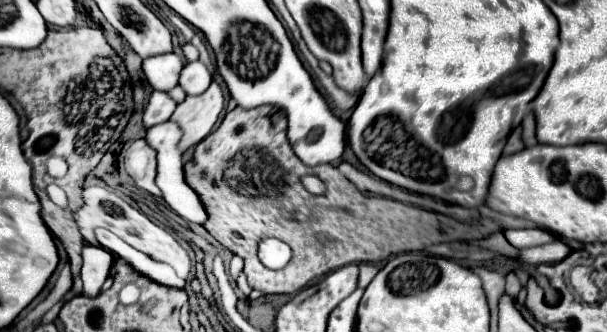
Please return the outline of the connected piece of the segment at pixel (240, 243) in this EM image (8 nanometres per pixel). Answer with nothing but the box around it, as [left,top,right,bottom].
[184,107,482,295]

